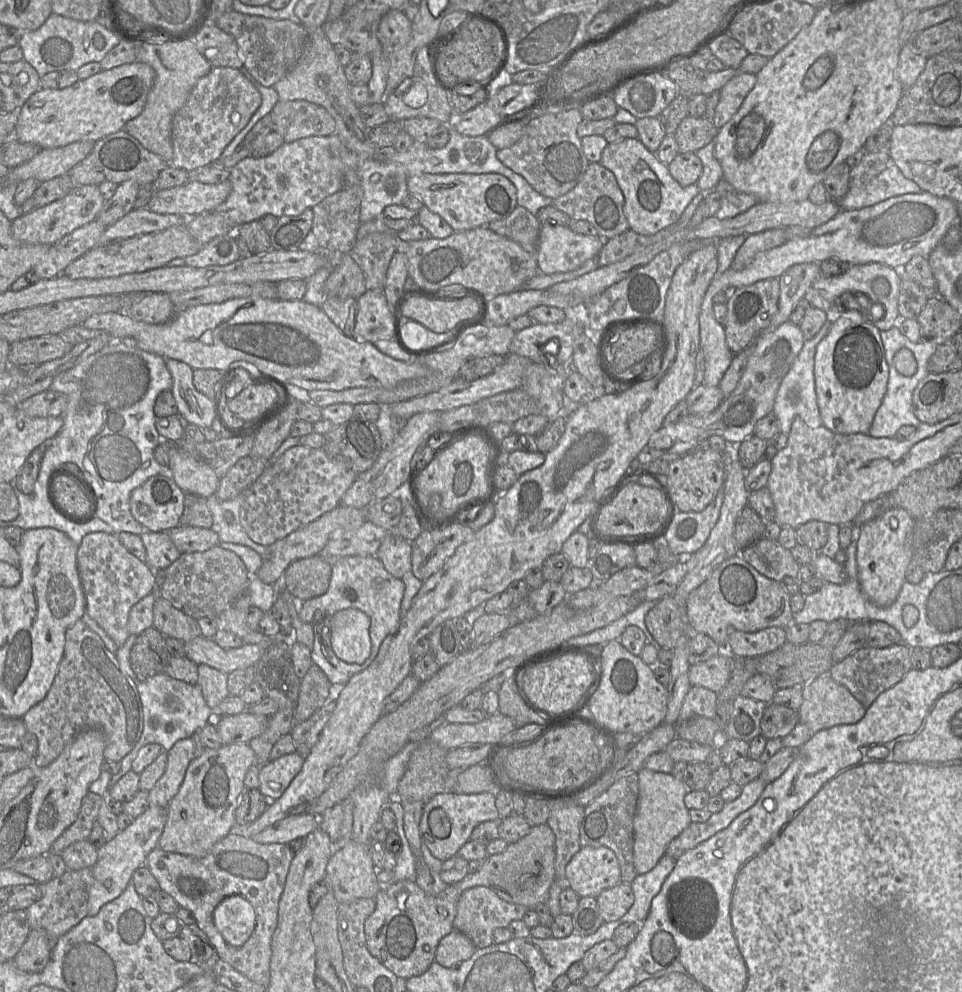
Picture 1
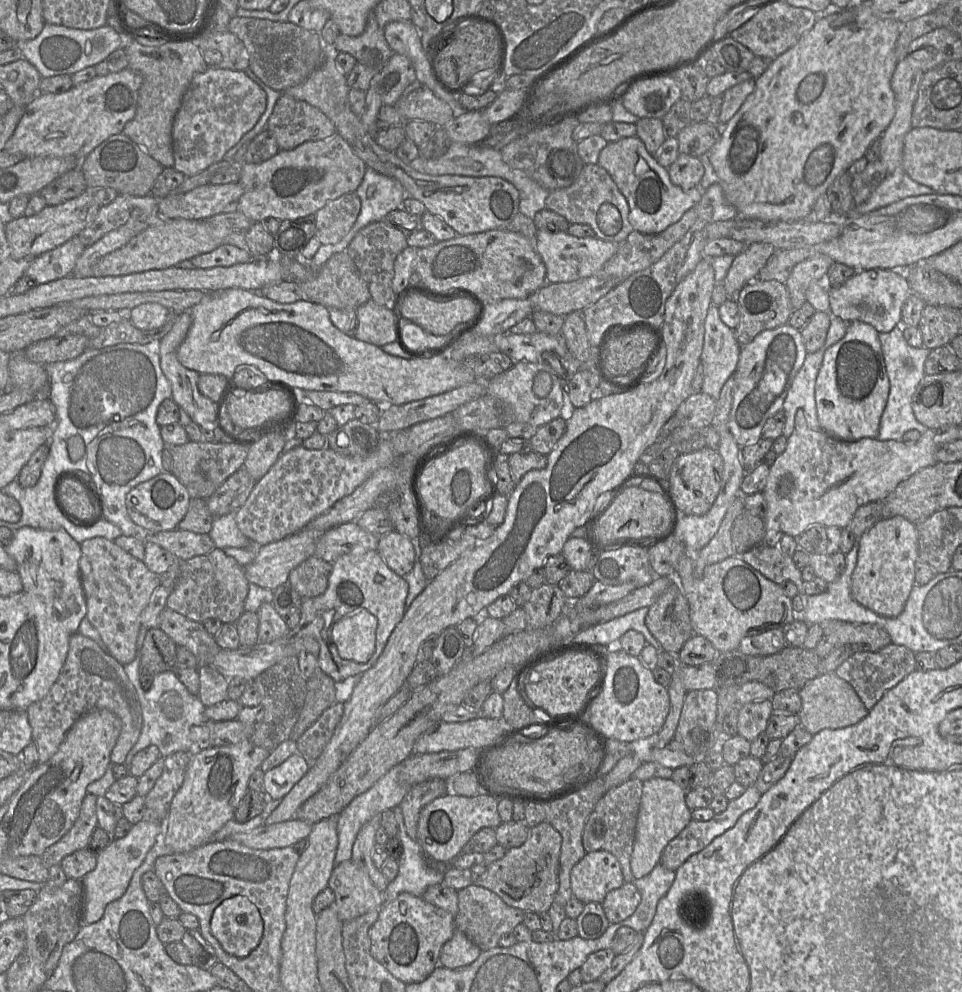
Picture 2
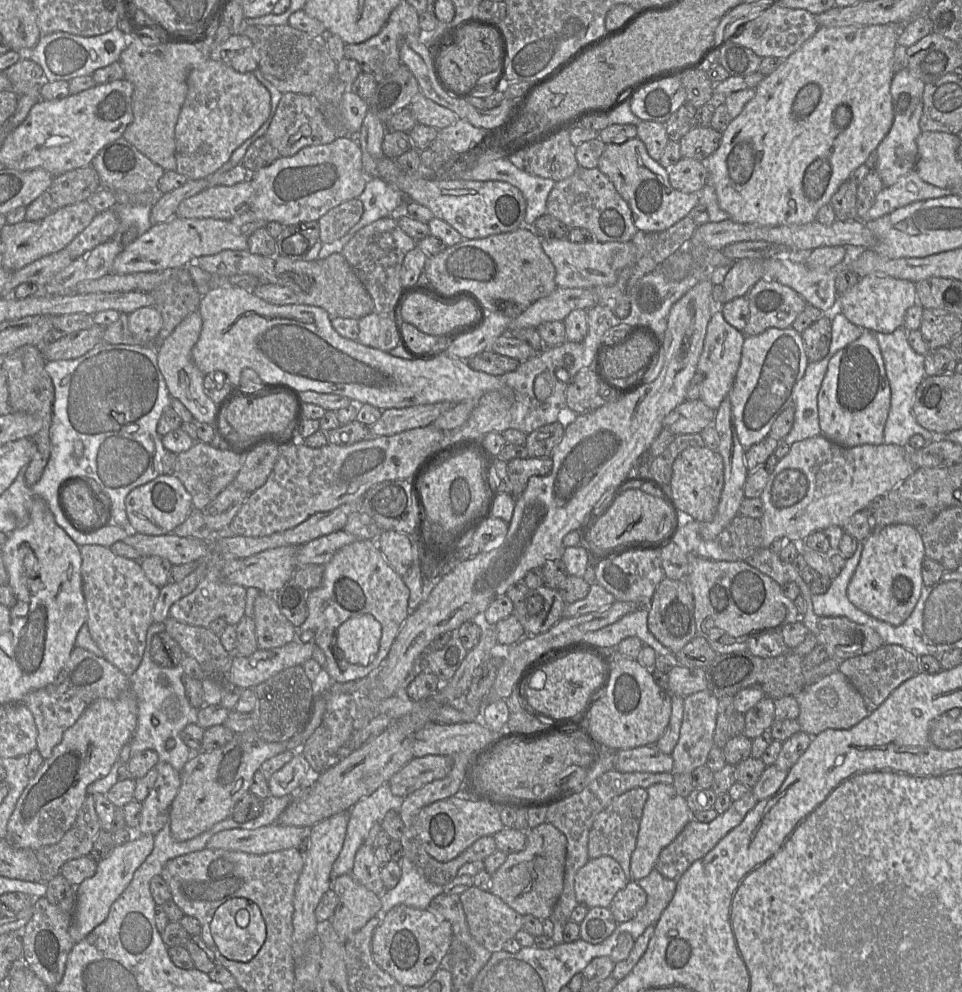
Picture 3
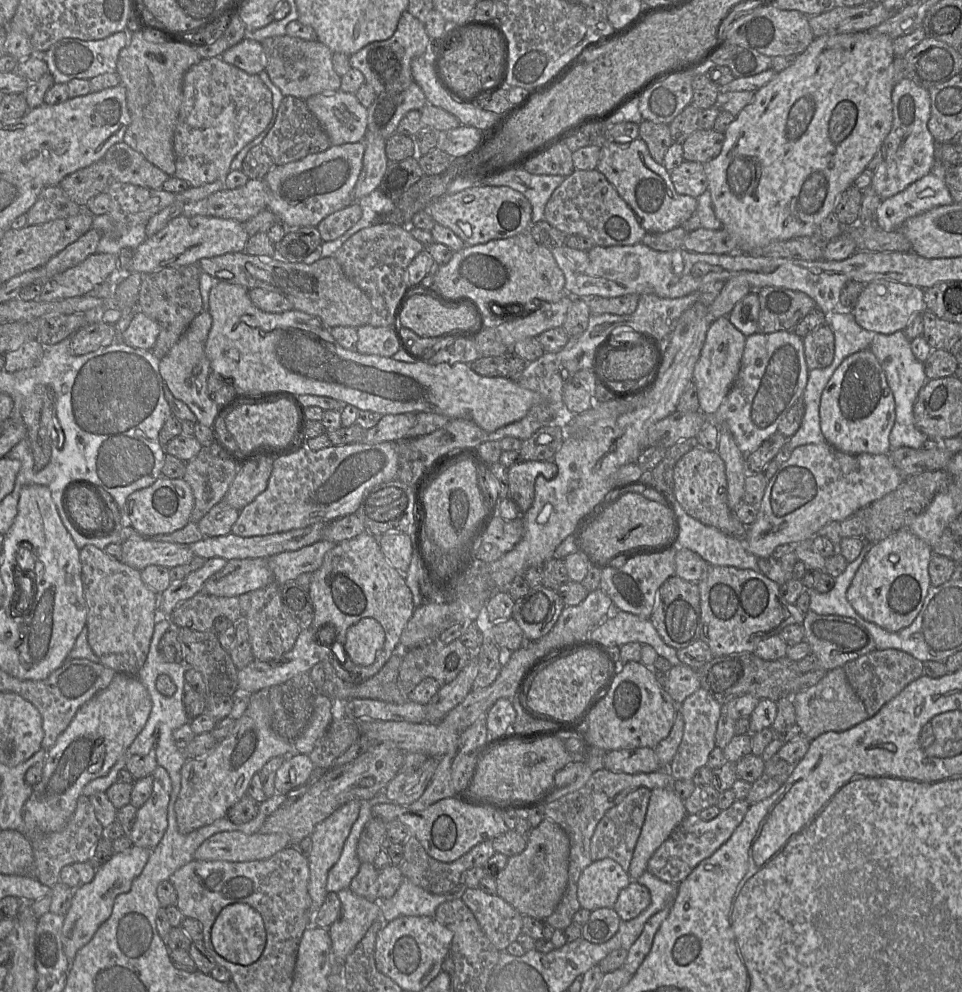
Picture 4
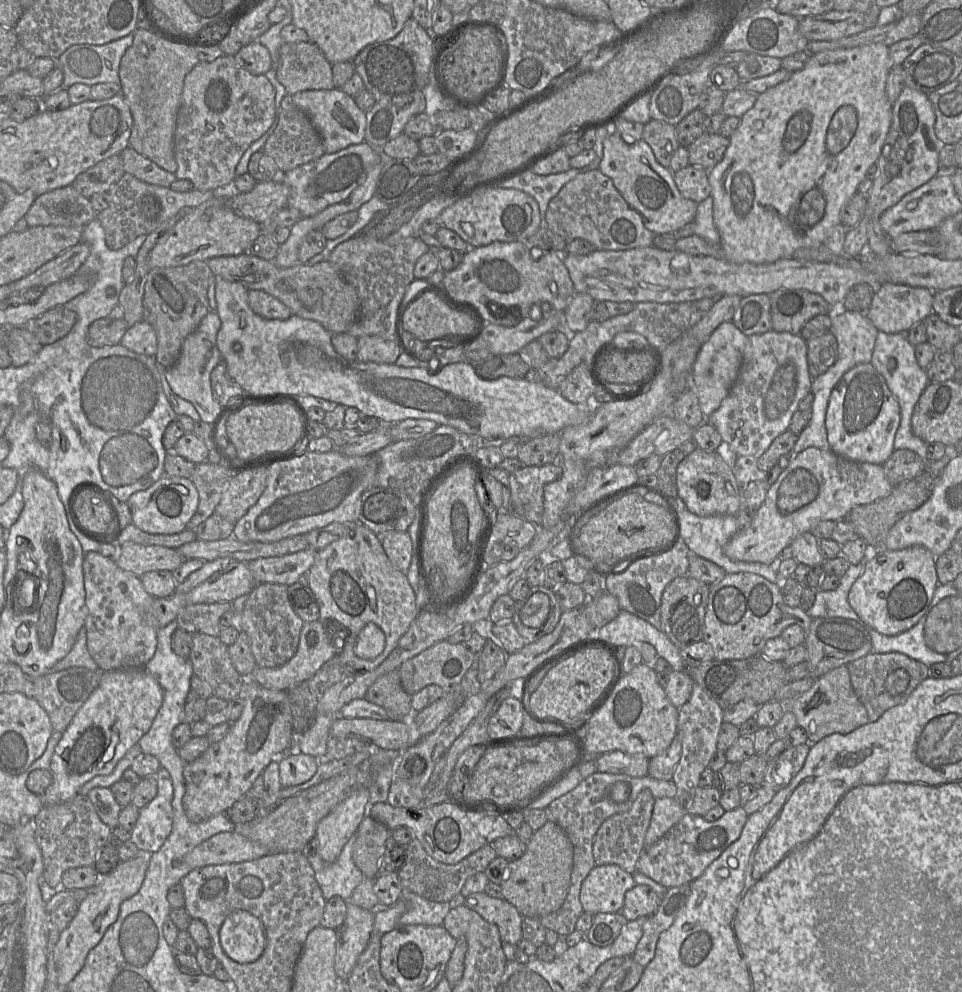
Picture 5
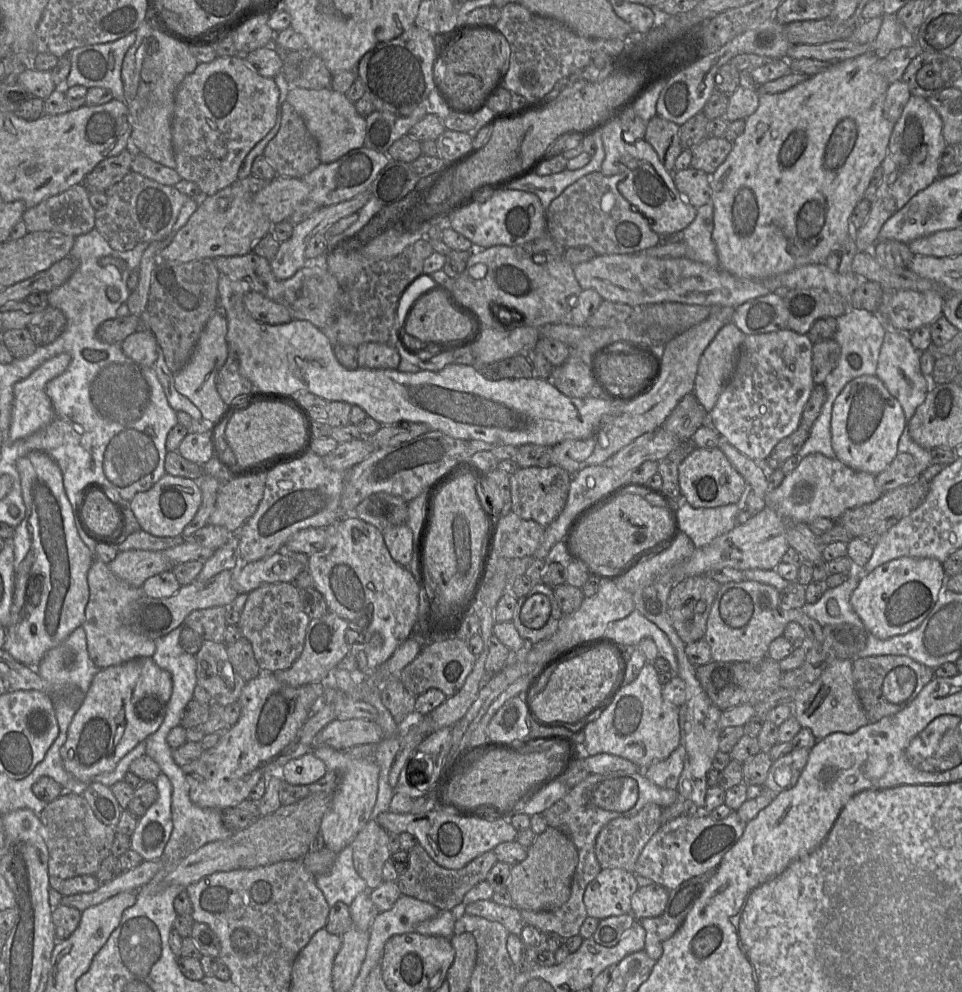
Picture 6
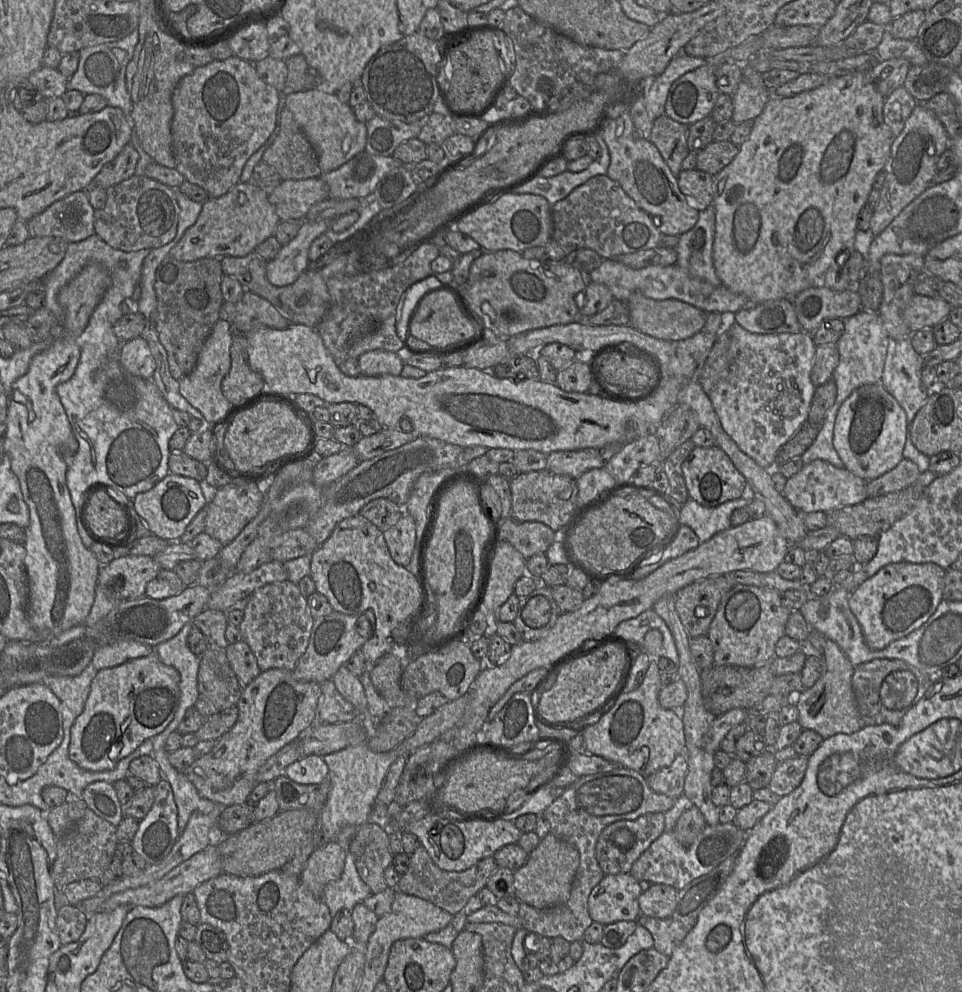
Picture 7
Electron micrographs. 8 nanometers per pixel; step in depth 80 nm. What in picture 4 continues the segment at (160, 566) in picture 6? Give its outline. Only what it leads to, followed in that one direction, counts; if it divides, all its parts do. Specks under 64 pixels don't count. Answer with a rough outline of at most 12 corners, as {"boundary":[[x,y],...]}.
{"boundary":[[128,539],[121,560],[139,571],[180,566],[195,556],[187,544]]}

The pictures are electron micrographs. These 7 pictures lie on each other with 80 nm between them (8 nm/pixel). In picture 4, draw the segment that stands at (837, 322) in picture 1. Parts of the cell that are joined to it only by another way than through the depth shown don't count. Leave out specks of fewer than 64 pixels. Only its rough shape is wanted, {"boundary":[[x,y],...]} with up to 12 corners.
{"boundary":[[870,348],[825,386],[820,425],[847,454],[889,454],[895,401]]}

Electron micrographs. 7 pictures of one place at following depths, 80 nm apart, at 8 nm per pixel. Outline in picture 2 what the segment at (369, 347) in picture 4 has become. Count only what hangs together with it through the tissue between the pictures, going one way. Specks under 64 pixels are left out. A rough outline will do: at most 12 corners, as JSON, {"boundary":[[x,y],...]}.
{"boundary":[[370,299],[356,311],[356,339],[398,343],[389,307]]}

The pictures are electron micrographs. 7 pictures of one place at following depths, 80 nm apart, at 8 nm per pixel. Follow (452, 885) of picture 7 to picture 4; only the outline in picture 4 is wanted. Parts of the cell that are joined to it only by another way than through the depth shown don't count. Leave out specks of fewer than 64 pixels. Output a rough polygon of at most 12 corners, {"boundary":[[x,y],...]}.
{"boundary":[[412,835],[403,843],[403,877],[437,895],[460,883],[464,871],[484,867],[492,840],[451,863],[430,857]]}

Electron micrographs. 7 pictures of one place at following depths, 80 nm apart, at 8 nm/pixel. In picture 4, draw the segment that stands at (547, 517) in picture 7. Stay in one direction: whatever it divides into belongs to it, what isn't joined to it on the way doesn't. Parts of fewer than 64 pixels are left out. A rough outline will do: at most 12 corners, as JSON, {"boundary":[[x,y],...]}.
{"boundary":[[553,461],[507,468],[509,498],[520,515],[533,503],[536,477],[552,479]]}

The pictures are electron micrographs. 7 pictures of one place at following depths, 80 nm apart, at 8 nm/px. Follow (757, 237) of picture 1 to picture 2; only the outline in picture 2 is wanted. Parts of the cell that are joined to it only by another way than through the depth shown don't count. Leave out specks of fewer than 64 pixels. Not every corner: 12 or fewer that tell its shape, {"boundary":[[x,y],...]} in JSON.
{"boundary":[[752,243],[735,256],[723,281],[734,297],[775,251]]}

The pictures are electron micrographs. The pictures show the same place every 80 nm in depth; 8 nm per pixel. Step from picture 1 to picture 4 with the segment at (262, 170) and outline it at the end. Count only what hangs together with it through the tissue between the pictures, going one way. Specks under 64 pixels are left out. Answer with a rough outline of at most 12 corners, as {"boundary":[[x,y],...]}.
{"boundary":[[363,141],[274,166],[267,209],[316,227],[358,201]]}

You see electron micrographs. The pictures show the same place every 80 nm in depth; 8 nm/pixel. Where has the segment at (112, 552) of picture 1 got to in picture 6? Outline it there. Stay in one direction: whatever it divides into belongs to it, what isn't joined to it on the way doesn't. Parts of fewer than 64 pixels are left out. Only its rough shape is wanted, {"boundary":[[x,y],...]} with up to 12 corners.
{"boundary":[[95,558],[83,628],[99,668],[152,657],[155,641],[126,628],[144,595]]}

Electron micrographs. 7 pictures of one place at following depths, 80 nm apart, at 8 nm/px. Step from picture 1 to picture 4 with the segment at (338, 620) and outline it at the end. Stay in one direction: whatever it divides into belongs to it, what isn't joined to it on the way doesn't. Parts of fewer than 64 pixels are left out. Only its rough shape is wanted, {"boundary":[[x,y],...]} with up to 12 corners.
{"boundary":[[362,618],[342,647],[354,664],[369,666],[383,648],[384,630]]}

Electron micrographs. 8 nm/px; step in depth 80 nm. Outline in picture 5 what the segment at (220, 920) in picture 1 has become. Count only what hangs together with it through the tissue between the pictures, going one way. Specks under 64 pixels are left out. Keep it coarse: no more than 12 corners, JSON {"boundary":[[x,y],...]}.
{"boundary":[[245,910],[225,918],[219,939],[240,964],[266,946],[262,922]]}

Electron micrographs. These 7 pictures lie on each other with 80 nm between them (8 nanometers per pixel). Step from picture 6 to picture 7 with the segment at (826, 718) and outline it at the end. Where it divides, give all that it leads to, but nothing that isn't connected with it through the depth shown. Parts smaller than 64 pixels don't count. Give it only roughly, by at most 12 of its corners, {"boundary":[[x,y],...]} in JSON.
{"boundary":[[811,629],[821,675],[796,695],[797,722],[827,739],[862,728],[852,665]]}

